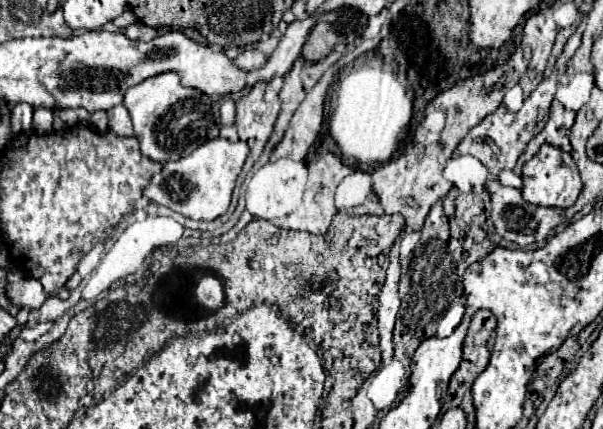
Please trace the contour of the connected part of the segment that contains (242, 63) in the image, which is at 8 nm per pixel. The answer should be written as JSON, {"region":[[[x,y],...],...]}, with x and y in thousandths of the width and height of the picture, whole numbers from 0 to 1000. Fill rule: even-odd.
{"region":[[[408,114],[405,124],[398,124],[391,138],[388,138],[388,152],[401,166],[421,166],[421,161],[431,161],[438,147],[441,147],[441,128],[431,124],[431,119],[421,119],[421,114]]]}

